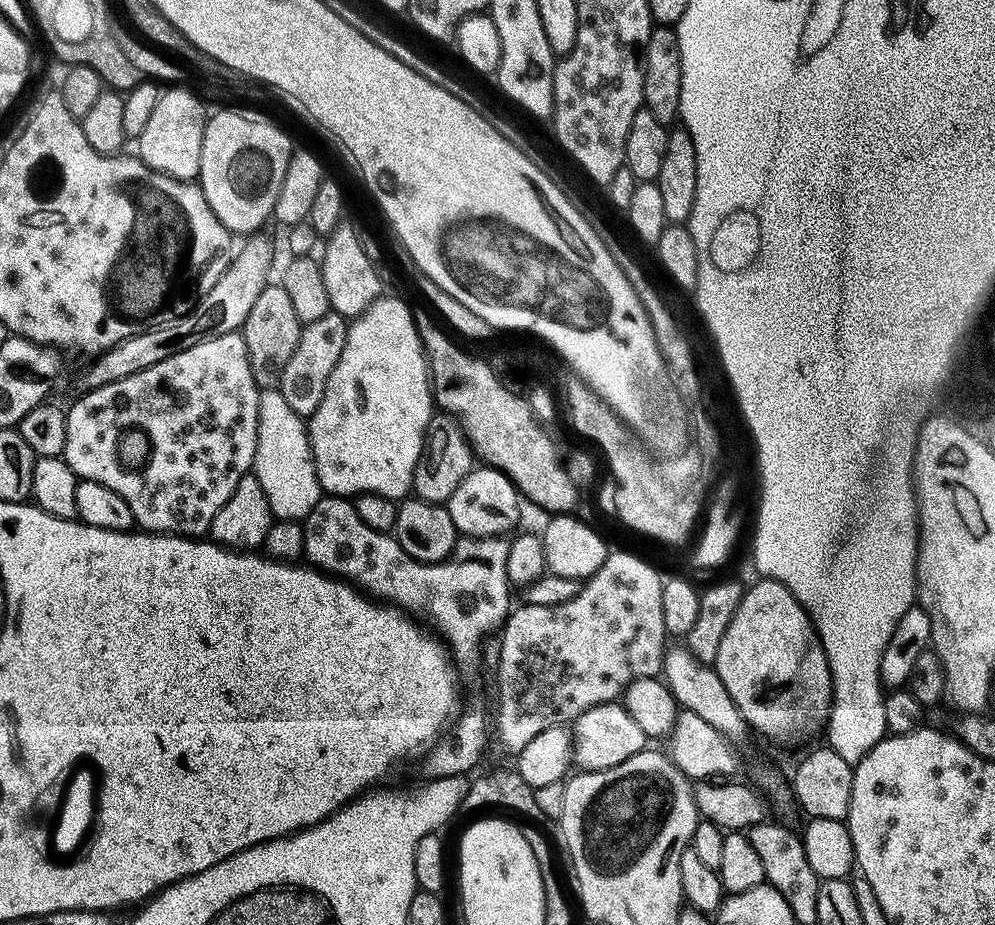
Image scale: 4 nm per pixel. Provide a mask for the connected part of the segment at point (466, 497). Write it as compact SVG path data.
M476 466L470 474L466 474L466 478L462 478L462 482L458 482L458 490L450 494L446 507L461 537L504 538L520 520L520 504L520 491L506 473L499 472L497 468Z

